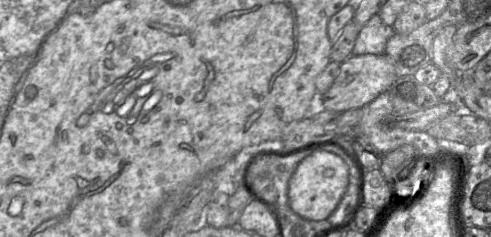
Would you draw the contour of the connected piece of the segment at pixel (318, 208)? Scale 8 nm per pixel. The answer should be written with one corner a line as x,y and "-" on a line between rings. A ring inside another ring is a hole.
312,152
298,164
288,182
291,209
300,217
312,221
325,221
336,209
349,184
349,169
345,161
330,152

